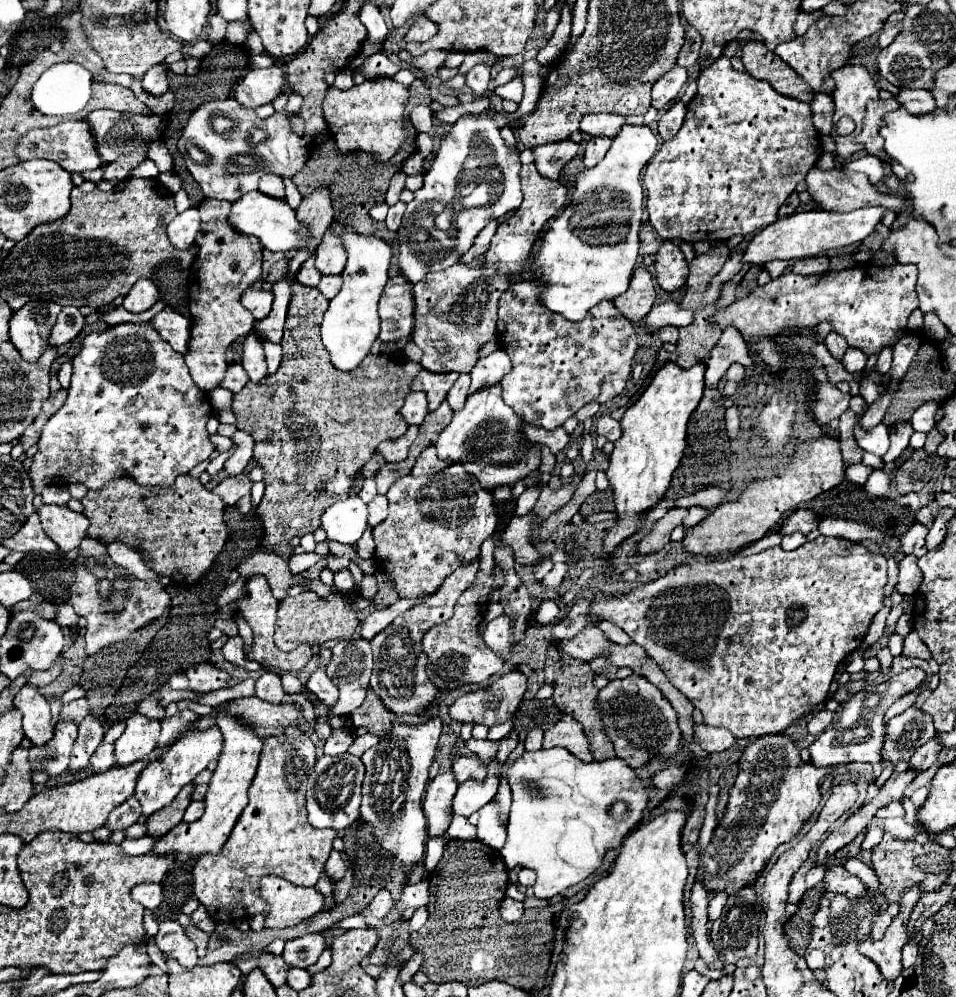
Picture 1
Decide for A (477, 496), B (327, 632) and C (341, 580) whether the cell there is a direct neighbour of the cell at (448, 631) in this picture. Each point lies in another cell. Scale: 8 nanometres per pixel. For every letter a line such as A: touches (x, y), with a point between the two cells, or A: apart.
A: touches (483, 543)
B: apart
C: apart

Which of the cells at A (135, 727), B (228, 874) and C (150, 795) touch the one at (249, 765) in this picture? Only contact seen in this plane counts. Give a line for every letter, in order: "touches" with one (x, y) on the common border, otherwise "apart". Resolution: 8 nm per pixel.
A: apart
B: touches (243, 809)
C: touches (222, 740)

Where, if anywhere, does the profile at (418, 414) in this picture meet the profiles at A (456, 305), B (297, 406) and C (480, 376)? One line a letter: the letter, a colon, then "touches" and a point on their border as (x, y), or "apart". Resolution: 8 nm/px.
A: apart
B: touches (401, 409)
C: apart

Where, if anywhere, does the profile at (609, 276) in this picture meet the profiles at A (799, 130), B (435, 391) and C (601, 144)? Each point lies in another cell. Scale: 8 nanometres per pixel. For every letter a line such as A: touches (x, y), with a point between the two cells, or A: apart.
A: touches (644, 172)
B: apart
C: touches (602, 158)

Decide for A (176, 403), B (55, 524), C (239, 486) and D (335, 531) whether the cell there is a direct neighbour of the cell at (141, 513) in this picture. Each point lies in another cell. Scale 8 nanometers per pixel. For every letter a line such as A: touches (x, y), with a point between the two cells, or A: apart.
A: touches (139, 483)
B: touches (87, 520)
C: touches (220, 497)
D: apart

